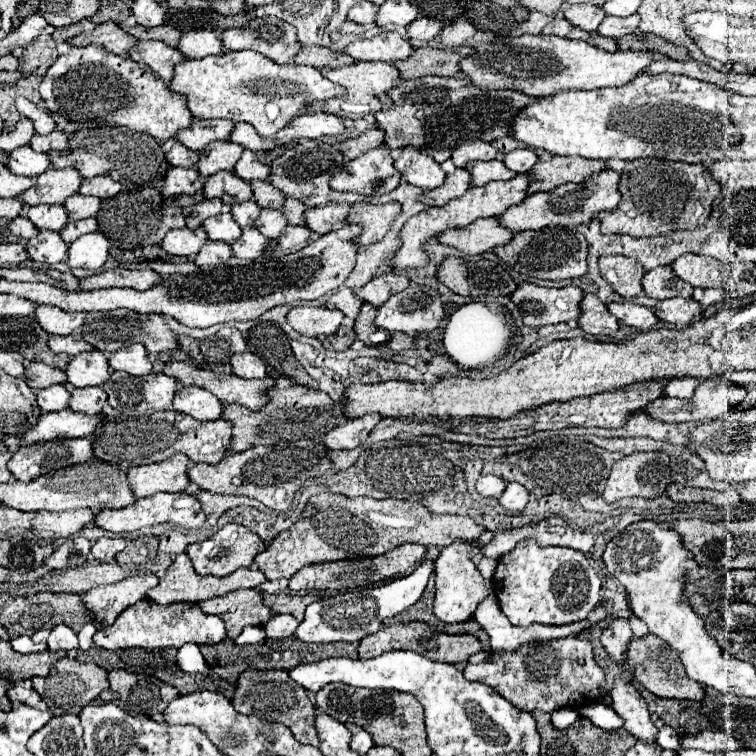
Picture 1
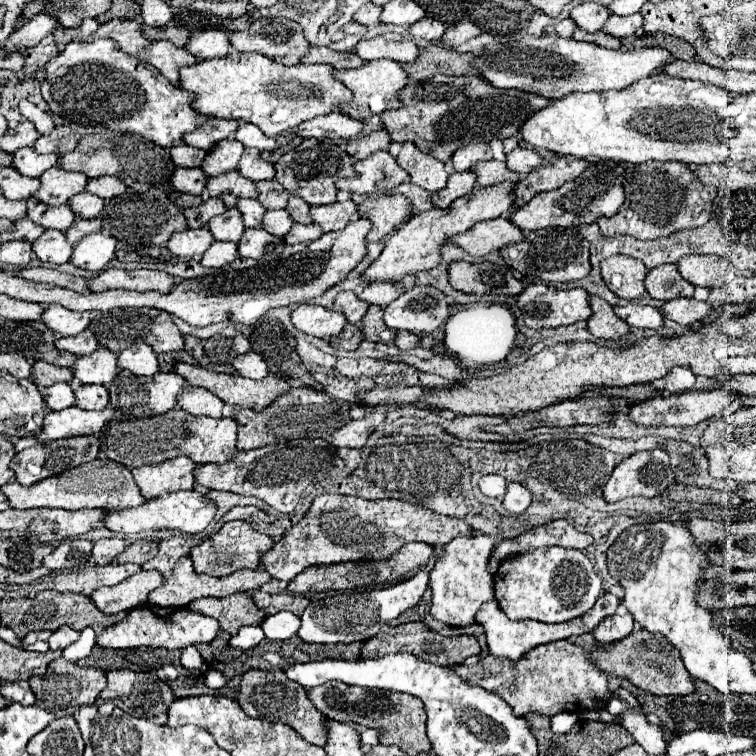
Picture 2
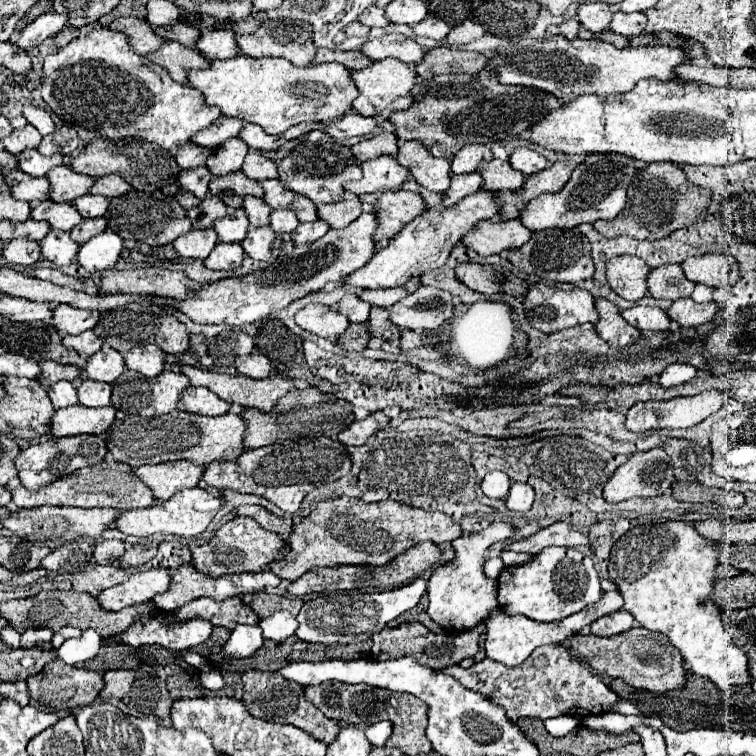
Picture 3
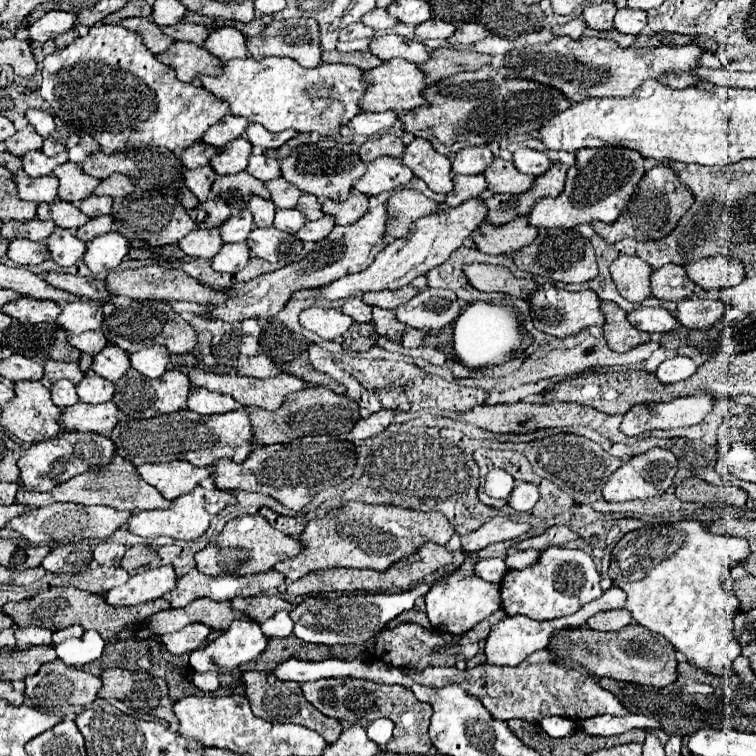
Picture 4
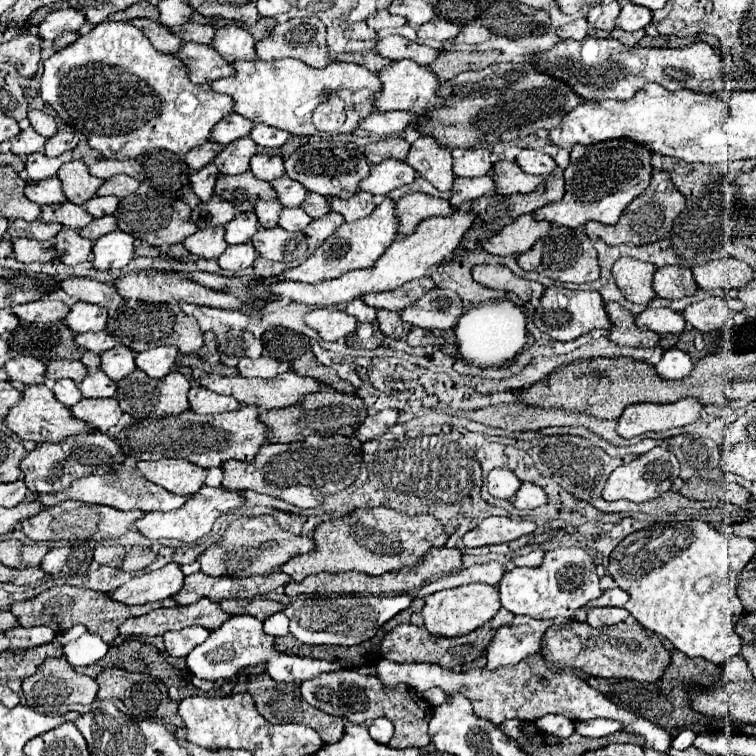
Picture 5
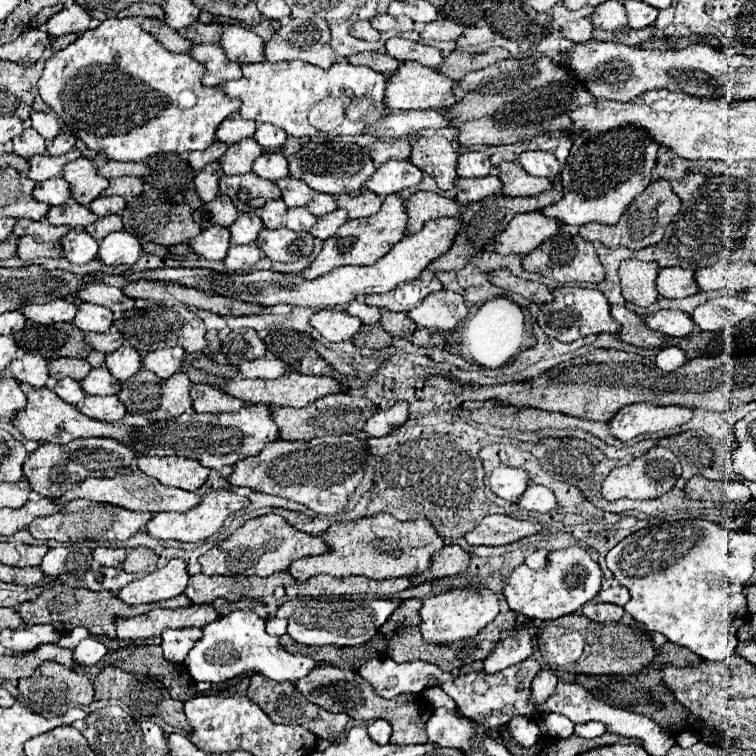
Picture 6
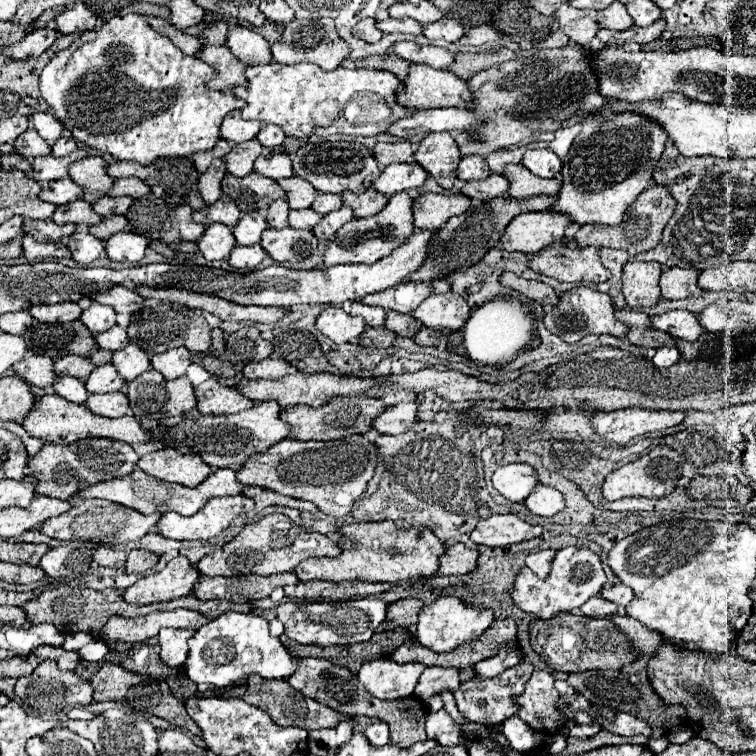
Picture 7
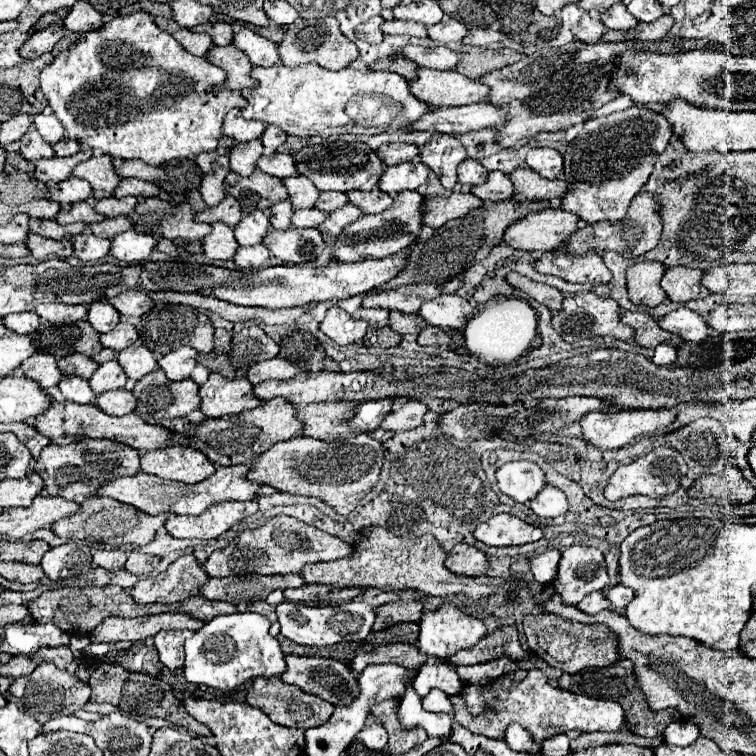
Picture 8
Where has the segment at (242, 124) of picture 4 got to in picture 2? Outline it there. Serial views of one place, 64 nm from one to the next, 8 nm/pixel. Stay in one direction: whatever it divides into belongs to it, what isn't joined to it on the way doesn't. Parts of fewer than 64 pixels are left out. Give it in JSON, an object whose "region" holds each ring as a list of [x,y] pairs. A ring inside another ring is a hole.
{"region":[[[208,118],[202,128],[196,128],[194,132],[184,134],[184,142],[188,146],[194,148],[202,148],[202,150],[210,150],[216,142],[226,140],[226,138],[234,138],[238,128],[236,120],[220,120],[220,118]]]}

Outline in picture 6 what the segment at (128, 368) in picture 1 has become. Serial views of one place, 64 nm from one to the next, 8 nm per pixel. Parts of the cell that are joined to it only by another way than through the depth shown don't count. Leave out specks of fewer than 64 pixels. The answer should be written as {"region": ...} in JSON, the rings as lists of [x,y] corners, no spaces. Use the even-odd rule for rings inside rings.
{"region":[[[162,348],[162,350],[154,350],[154,352],[148,352],[144,358],[142,358],[142,366],[144,370],[150,370],[154,372],[156,376],[160,376],[162,380],[170,378],[172,374],[180,372],[180,366],[182,366],[182,358],[184,358],[184,348]]]}

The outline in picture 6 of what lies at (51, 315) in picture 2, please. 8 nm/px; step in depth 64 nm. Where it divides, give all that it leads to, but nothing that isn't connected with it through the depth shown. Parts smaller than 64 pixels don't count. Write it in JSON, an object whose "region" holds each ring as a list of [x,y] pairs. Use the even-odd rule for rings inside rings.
{"region":[[[82,302],[74,316],[74,326],[82,332],[106,332],[112,326],[112,312],[98,304]]]}

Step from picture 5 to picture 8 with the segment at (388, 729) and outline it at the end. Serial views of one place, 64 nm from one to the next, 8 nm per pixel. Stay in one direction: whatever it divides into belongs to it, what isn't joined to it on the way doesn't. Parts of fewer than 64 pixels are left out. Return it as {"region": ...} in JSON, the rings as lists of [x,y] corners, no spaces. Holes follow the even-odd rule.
{"region":[[[372,724],[372,726],[362,728],[356,738],[358,738],[368,750],[374,750],[374,752],[386,748],[386,742],[388,742],[388,734],[386,734],[386,730],[382,728],[382,724]]]}

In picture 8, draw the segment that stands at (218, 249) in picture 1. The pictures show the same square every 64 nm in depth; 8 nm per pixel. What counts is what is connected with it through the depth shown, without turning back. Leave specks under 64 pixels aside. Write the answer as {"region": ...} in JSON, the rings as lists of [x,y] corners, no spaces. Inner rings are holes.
{"region":[[[256,244],[256,246],[250,246],[250,248],[240,246],[232,260],[236,262],[236,266],[240,266],[244,270],[254,270],[254,268],[260,268],[268,258],[270,258],[268,248],[264,244]]]}

